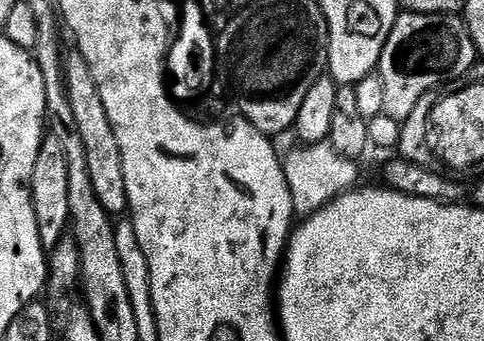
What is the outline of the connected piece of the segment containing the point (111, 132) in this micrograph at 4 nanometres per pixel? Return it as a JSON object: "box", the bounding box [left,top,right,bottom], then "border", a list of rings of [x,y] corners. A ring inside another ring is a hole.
{"box":[63,48,129,215],"border":[[[76,48],[70,49],[70,54],[68,51],[63,61],[67,96],[71,100],[71,108],[79,124],[79,132],[83,135],[83,148],[87,148],[87,172],[91,172],[91,184],[95,188],[95,196],[99,196],[99,204],[103,204],[109,215],[124,215],[129,208],[129,197],[127,184],[123,180],[123,152],[119,152],[119,140],[115,136],[115,128],[111,128],[111,120],[107,120],[107,108],[103,108],[103,100],[99,97],[95,76],[91,76],[91,68],[87,68],[87,60],[83,60],[83,56]]]}

